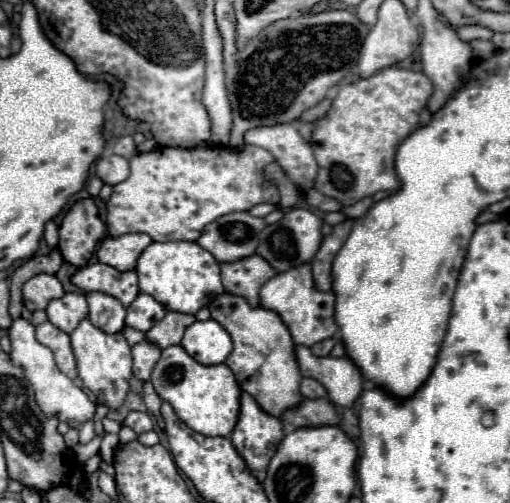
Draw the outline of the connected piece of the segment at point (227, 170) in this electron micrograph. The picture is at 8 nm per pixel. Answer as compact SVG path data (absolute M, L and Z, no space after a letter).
M159 146L151 152L131 158L131 174L127 180L113 186L107 202L109 236L127 232L145 232L155 242L167 240L197 240L201 230L229 212L245 212L255 204L279 202L275 186L263 188L261 170L273 162L273 156L259 146L245 146L241 152L215 148L167 148Z

